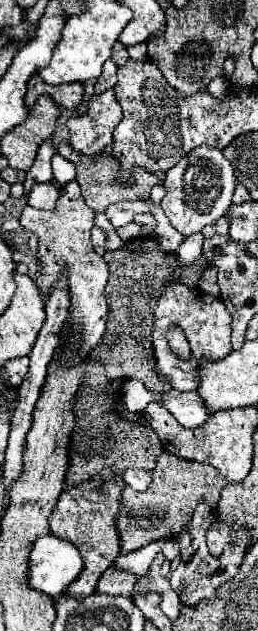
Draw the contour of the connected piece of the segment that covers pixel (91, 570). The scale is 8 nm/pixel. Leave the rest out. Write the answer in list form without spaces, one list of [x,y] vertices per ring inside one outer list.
[[[105,469],[97,477],[77,485],[75,489],[63,491],[53,513],[51,513],[51,517],[49,517],[51,533],[57,535],[59,539],[73,543],[79,549],[79,553],[85,561],[81,577],[77,577],[77,581],[73,581],[65,589],[65,593],[69,597],[89,597],[89,595],[93,595],[101,573],[119,555],[119,543],[117,543],[117,531],[113,529],[113,519],[119,511],[119,499],[121,499],[123,485],[125,483],[123,483],[119,473],[113,473],[113,469]]]

